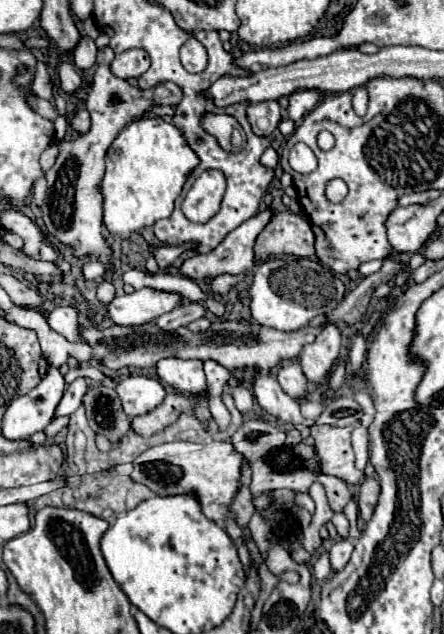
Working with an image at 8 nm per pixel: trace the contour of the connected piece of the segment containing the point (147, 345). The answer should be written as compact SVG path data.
M215 320L209 330L201 334L193 334L189 328L177 328L175 332L163 332L153 322L141 324L141 326L109 326L99 328L91 326L81 330L81 336L89 346L93 348L93 358L101 360L107 368L119 370L119 368L149 368L155 366L157 360L167 356L179 356L179 358L199 358L207 360L213 358L227 370L243 370L243 368L261 368L271 370L273 366L281 364L283 360L297 358L301 348L315 340L321 328L309 328L303 326L295 332L279 332L261 324L249 324L243 326L241 322L233 320Z

